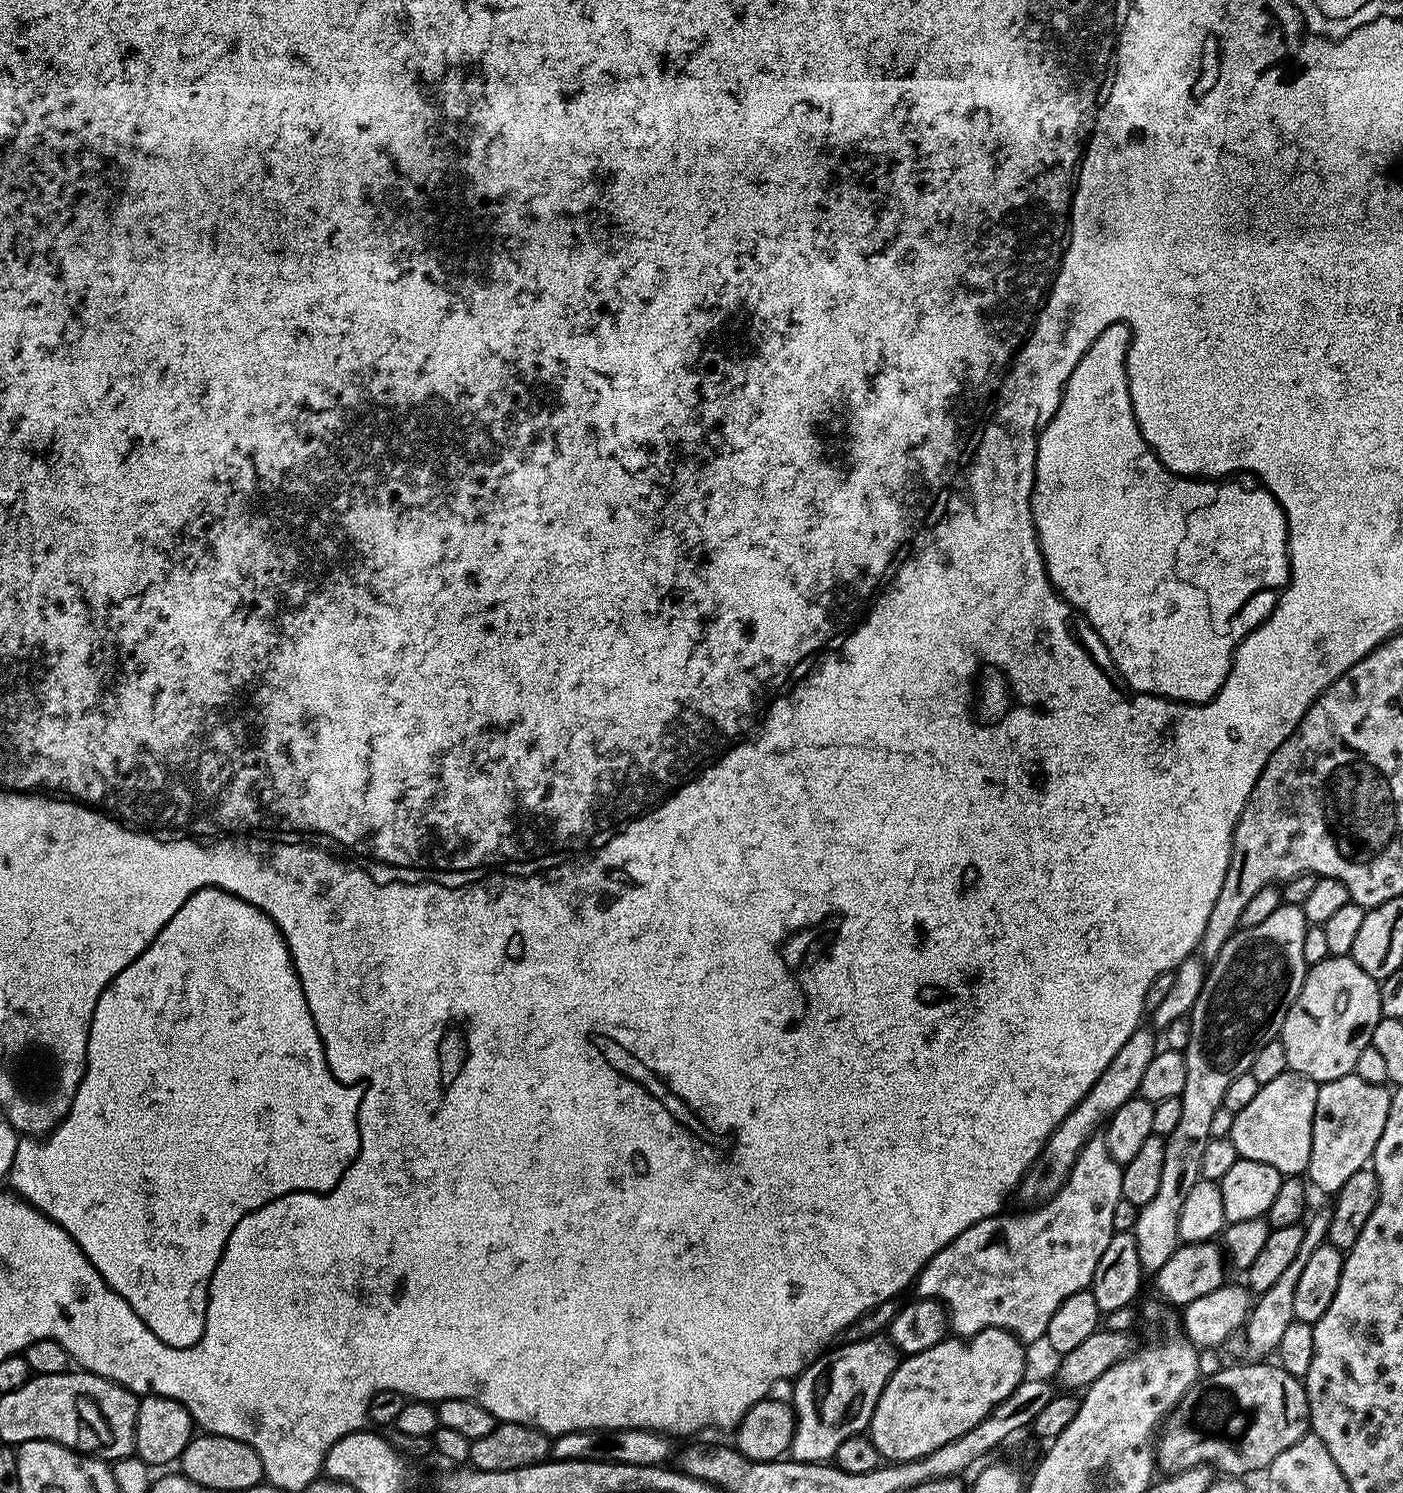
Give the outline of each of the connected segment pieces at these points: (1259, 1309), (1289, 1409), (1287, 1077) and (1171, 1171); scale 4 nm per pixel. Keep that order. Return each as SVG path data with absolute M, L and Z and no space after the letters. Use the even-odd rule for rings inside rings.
M1331 1207L1318 1209L1313 1215L1309 1215L1302 1236L1302 1243L1298 1248L1294 1261L1286 1266L1285 1273L1278 1278L1274 1285L1270 1286L1266 1292L1261 1293L1257 1297L1257 1304L1249 1311L1248 1319L1244 1325L1244 1341L1245 1349L1248 1354L1252 1354L1254 1358L1266 1358L1275 1350L1282 1340L1283 1332L1290 1326L1290 1322L1295 1319L1294 1314L1294 1295L1295 1287L1298 1286L1299 1275L1302 1274L1303 1268L1307 1265L1307 1260L1318 1250L1318 1246L1324 1244L1328 1239L1330 1222L1333 1220ZM1268 1355L1269 1356L1266 1356Z
M1250 1362L1254 1364L1232 1364L1224 1366L1216 1374L1210 1374L1203 1377L1202 1382L1197 1382L1188 1389L1188 1392L1182 1399L1176 1403L1175 1410L1165 1419L1162 1427L1158 1432L1158 1439L1154 1444L1154 1460L1158 1465L1159 1471L1164 1474L1173 1474L1182 1472L1190 1467L1196 1467L1199 1464L1211 1466L1217 1473L1227 1474L1229 1476L1247 1477L1247 1472L1256 1472L1266 1470L1274 1462L1274 1458L1278 1458L1278 1454L1282 1454L1282 1450L1286 1450L1290 1446L1294 1446L1294 1442L1298 1442L1309 1431L1308 1423L1308 1394L1304 1390L1304 1385L1297 1377L1292 1376L1285 1368L1280 1367L1279 1363L1272 1362Z
M1291 1070L1278 1074L1274 1082L1260 1085L1260 1089L1242 1110L1236 1113L1232 1123L1234 1150L1241 1160L1250 1162L1266 1162L1266 1166L1274 1166L1281 1177L1300 1176L1307 1173L1312 1149L1312 1127L1314 1126L1314 1106L1318 1098L1317 1081L1306 1078L1302 1074Z
M1282 903L1270 918L1263 919L1258 926L1241 927L1235 931L1208 968L1202 994L1198 994L1198 1002L1194 1002L1190 1013L1190 1040L1188 1049L1184 1052L1186 1086L1179 1097L1182 1102L1182 1115L1179 1117L1178 1126L1166 1137L1165 1165L1162 1166L1158 1192L1137 1214L1134 1235L1138 1242L1138 1258L1145 1273L1154 1274L1163 1266L1166 1258L1176 1252L1181 1243L1178 1214L1182 1214L1182 1202L1186 1202L1186 1194L1190 1194L1190 1190L1194 1190L1194 1186L1202 1178L1202 1153L1212 1139L1210 1121L1214 1118L1214 1110L1221 1107L1230 1084L1244 1072L1251 1072L1254 1057L1261 1052L1262 1046L1279 1037L1282 1022L1286 1022L1286 1014L1290 1006L1294 1006L1294 998L1298 998L1302 990L1304 974L1310 967L1303 957L1309 925L1303 907Z

